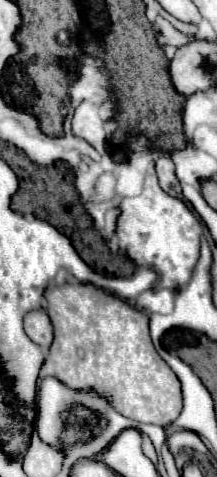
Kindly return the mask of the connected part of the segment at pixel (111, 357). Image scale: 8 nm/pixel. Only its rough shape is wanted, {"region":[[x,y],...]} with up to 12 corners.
{"region":[[48,287],[50,355],[118,413],[170,425],[182,385],[150,319],[106,289]]}

